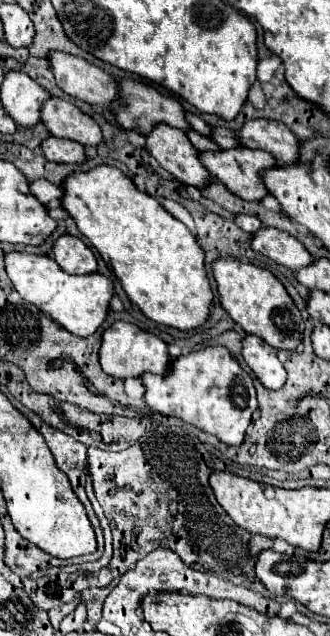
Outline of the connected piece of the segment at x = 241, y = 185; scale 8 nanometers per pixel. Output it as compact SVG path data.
M234 147L226 151L206 151L198 159L206 171L216 177L226 189L244 201L260 201L266 195L260 171L276 165L274 157L266 151Z

